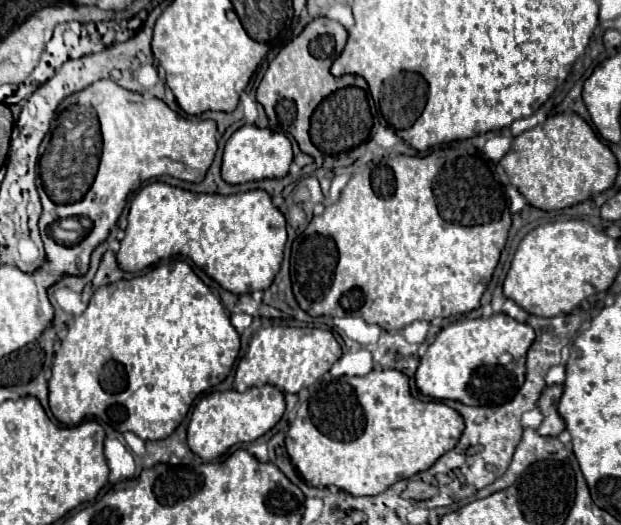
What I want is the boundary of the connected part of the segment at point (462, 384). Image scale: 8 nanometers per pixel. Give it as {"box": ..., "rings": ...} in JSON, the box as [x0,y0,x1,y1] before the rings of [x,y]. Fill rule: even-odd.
{"box":[415,312,535,406],"rings":[[[503,312],[489,318],[453,322],[441,328],[419,360],[415,372],[417,390],[429,398],[455,400],[467,406],[501,406],[513,400],[525,382],[525,358],[533,340],[535,332],[529,324],[521,324]],[[503,354],[511,356],[507,364],[501,360]]]}

